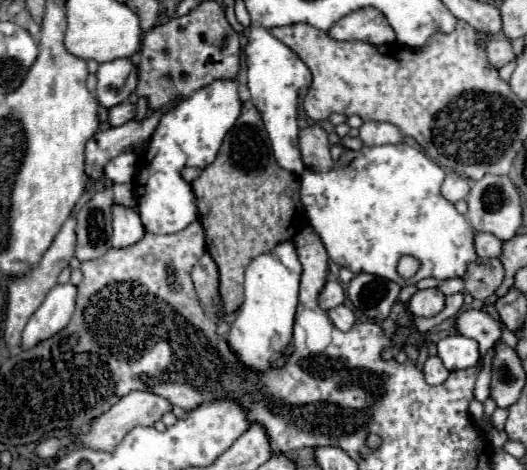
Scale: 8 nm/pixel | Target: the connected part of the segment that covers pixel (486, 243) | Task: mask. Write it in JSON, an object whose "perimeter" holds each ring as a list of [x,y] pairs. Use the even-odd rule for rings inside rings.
{"perimeter":[[[474,233],[474,249],[480,259],[486,257],[500,257],[500,239],[488,233]]]}

